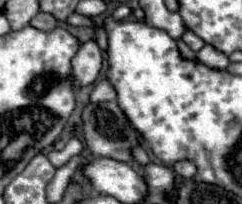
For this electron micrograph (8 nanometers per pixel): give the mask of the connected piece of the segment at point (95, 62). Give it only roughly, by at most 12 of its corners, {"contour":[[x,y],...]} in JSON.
{"contour":[[96,41],[80,45],[72,59],[74,85],[90,85],[102,67]]}

